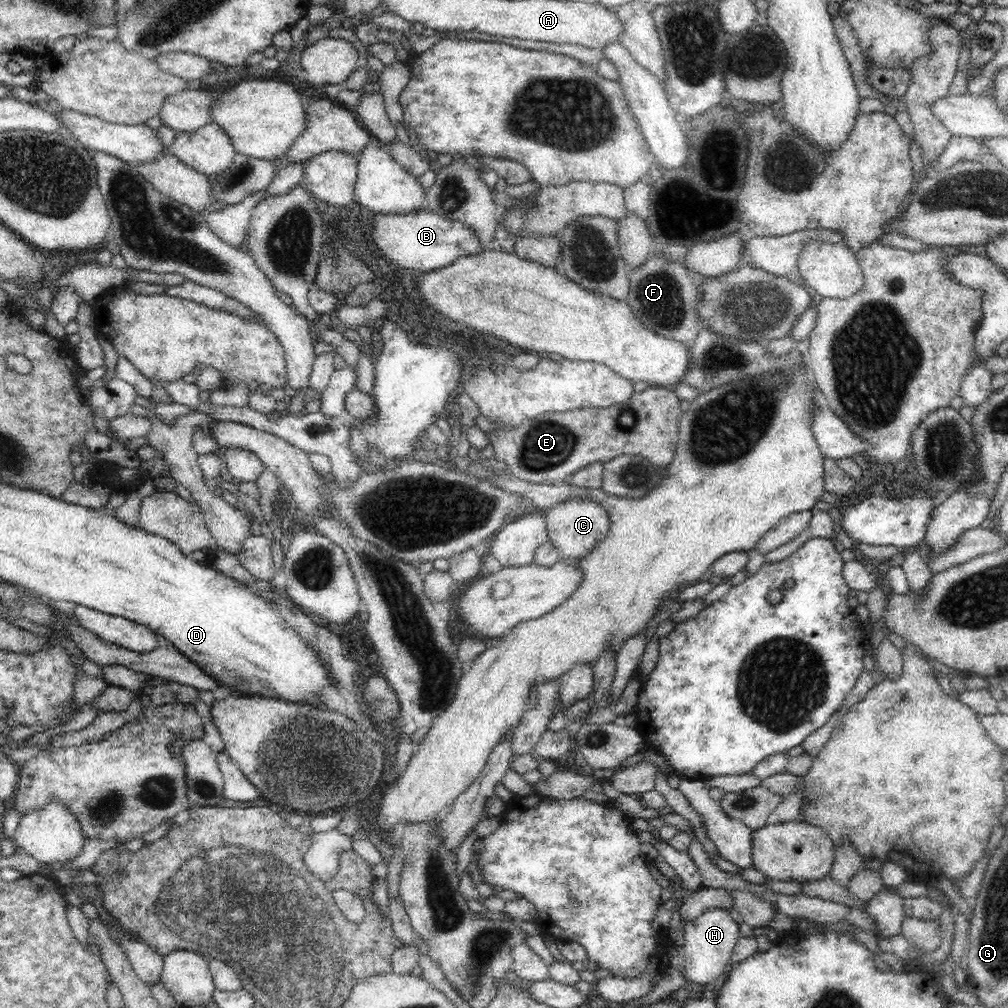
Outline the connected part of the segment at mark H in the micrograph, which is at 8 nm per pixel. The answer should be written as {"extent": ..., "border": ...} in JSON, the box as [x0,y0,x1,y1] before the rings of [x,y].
{"extent":[684,908,739,991],"border":[[[712,908],[704,912],[685,927],[684,958],[688,980],[695,985],[702,985],[711,991],[723,980],[732,965],[731,954],[738,942],[739,924],[724,909]]]}

